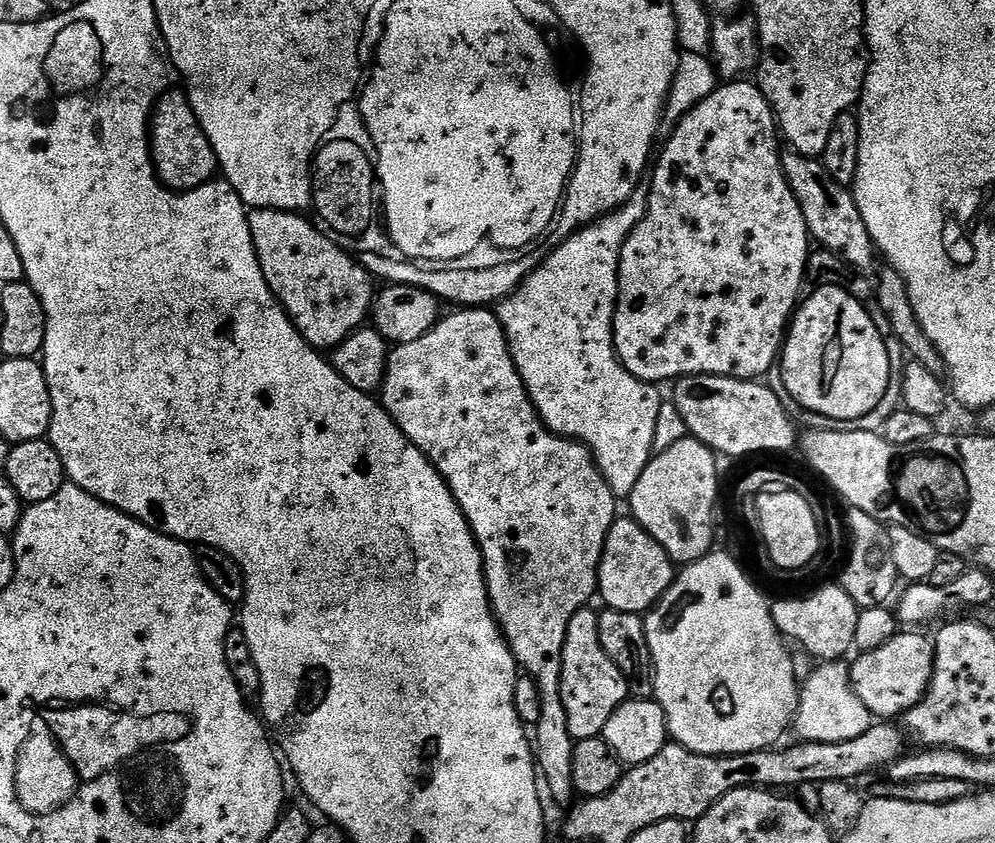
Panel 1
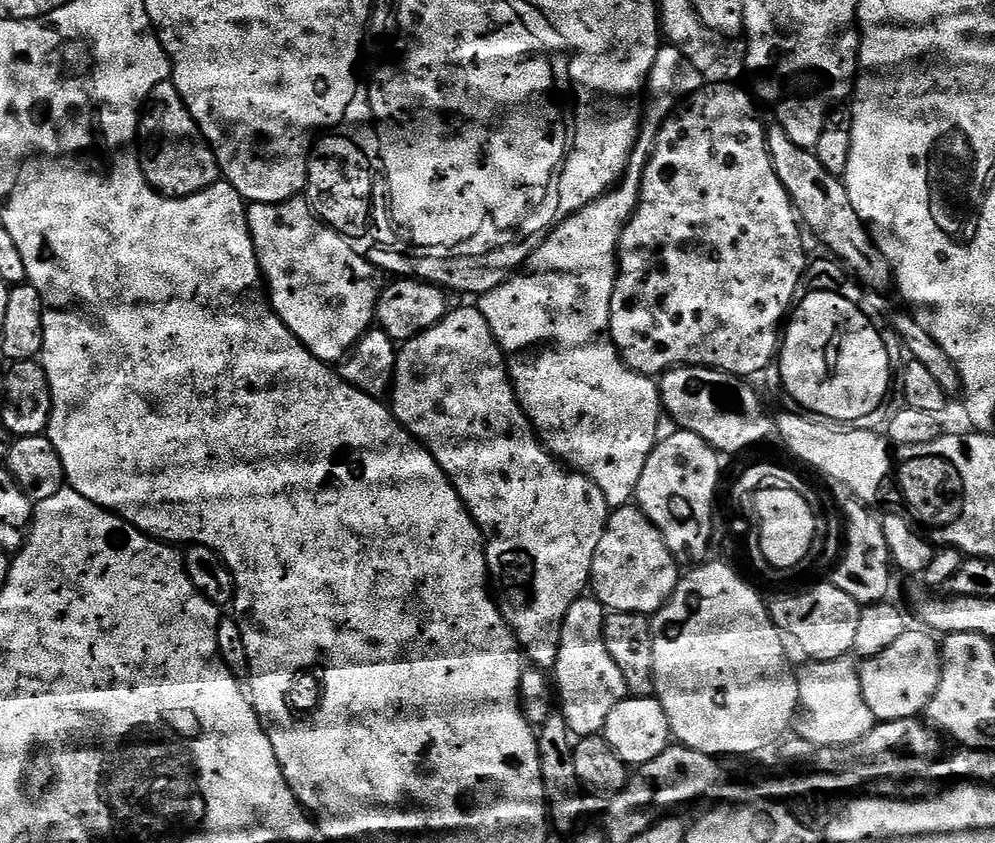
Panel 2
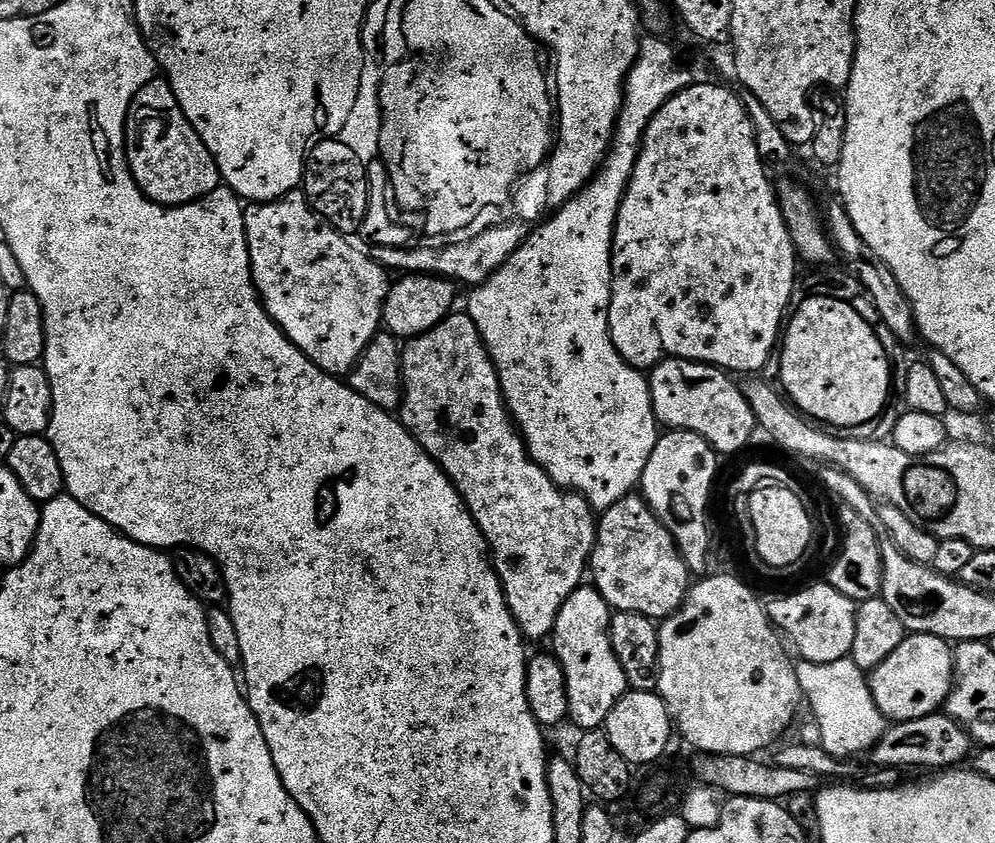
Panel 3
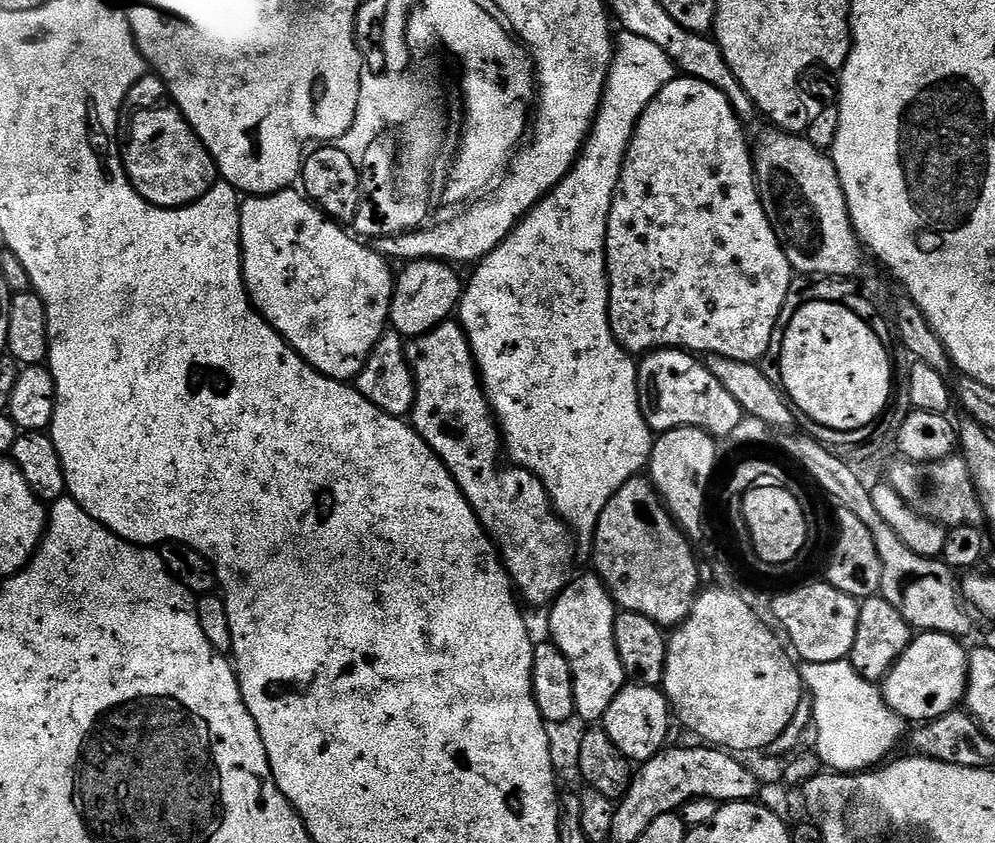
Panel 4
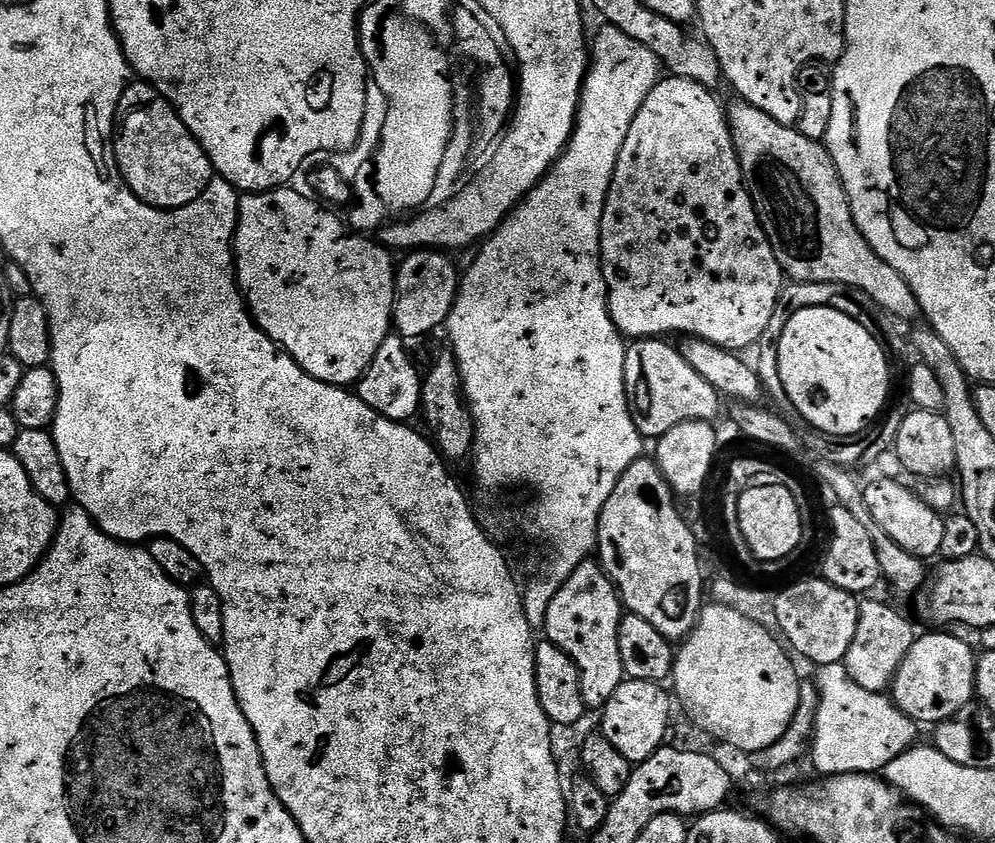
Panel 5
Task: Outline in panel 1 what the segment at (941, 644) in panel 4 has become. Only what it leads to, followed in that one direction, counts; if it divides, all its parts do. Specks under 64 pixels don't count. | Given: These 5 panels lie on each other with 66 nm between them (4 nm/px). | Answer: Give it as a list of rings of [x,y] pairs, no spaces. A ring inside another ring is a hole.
[[[897,631],[896,636],[894,638],[890,638],[890,642],[886,642],[886,646],[878,646],[878,650],[861,652],[855,657],[857,659],[856,661],[851,661],[850,671],[852,673],[852,685],[858,694],[858,698],[862,698],[862,702],[866,706],[866,710],[870,710],[873,717],[903,717],[904,713],[909,712],[912,707],[914,707],[926,694],[926,690],[932,681],[934,658],[936,657],[936,646],[929,637],[927,640],[927,638],[920,632],[923,631]]]

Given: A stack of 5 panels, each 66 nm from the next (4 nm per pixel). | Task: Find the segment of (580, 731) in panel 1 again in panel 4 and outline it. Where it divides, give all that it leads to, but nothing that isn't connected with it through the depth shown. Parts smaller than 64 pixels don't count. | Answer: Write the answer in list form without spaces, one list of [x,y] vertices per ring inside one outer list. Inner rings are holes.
[[[589,574],[569,579],[559,596],[552,601],[548,612],[548,632],[551,643],[556,645],[565,658],[570,662],[570,670],[574,678],[574,702],[576,703],[576,716],[579,719],[592,720],[588,722],[603,721],[606,710],[610,710],[610,702],[621,690],[626,687],[626,677],[622,670],[622,658],[618,658],[618,646],[614,642],[614,622],[618,605],[608,592],[607,586],[599,576]]]

